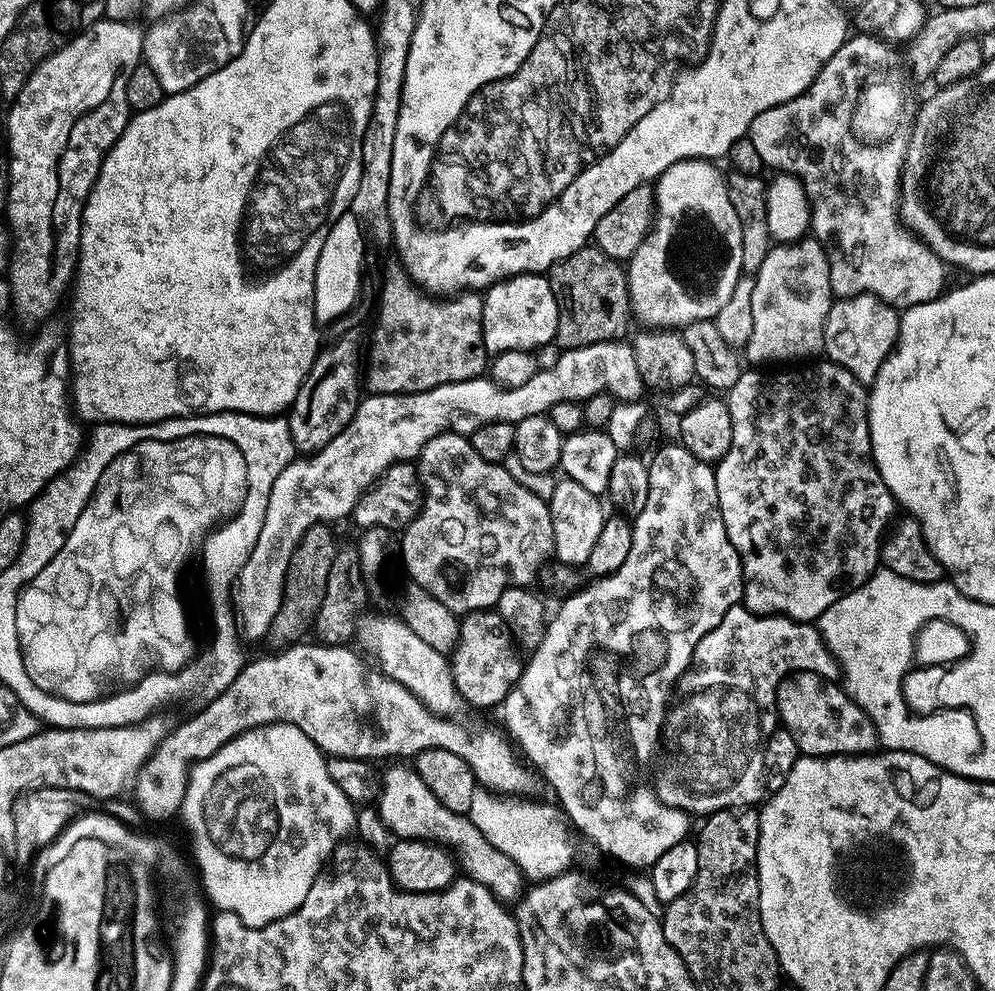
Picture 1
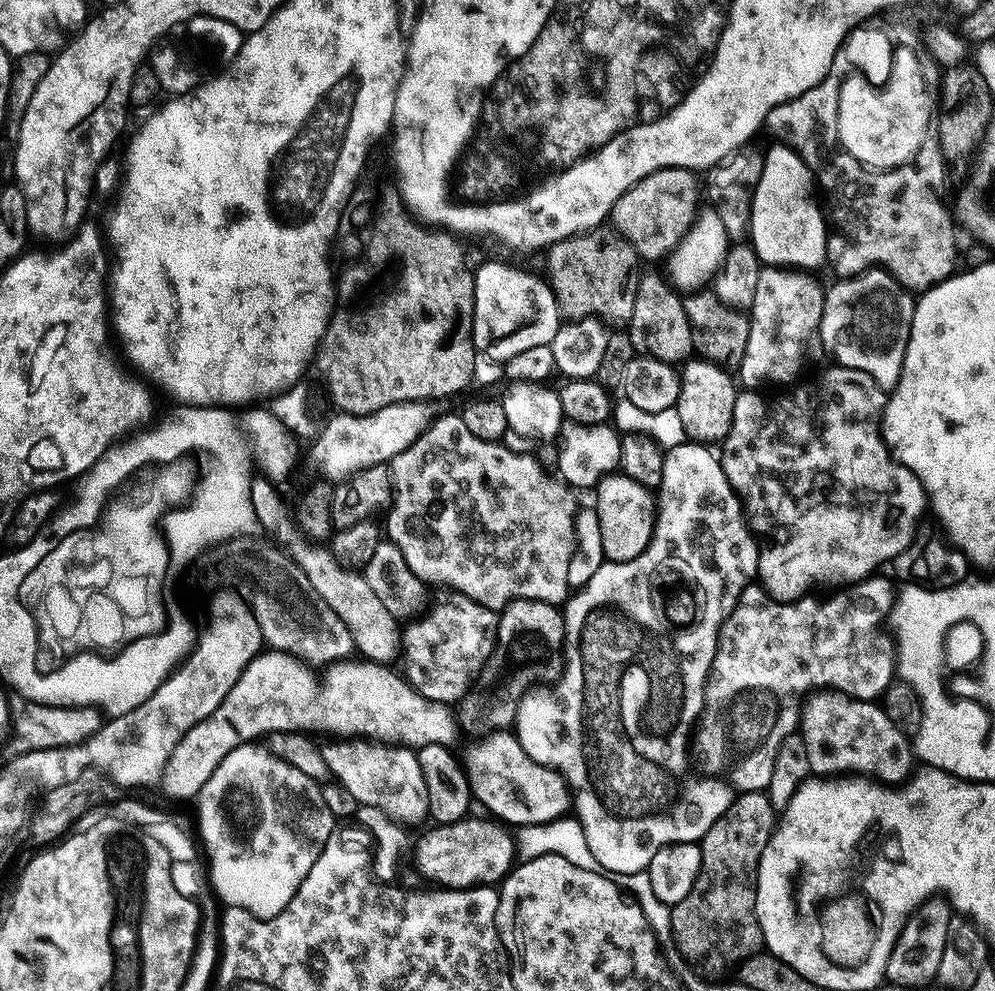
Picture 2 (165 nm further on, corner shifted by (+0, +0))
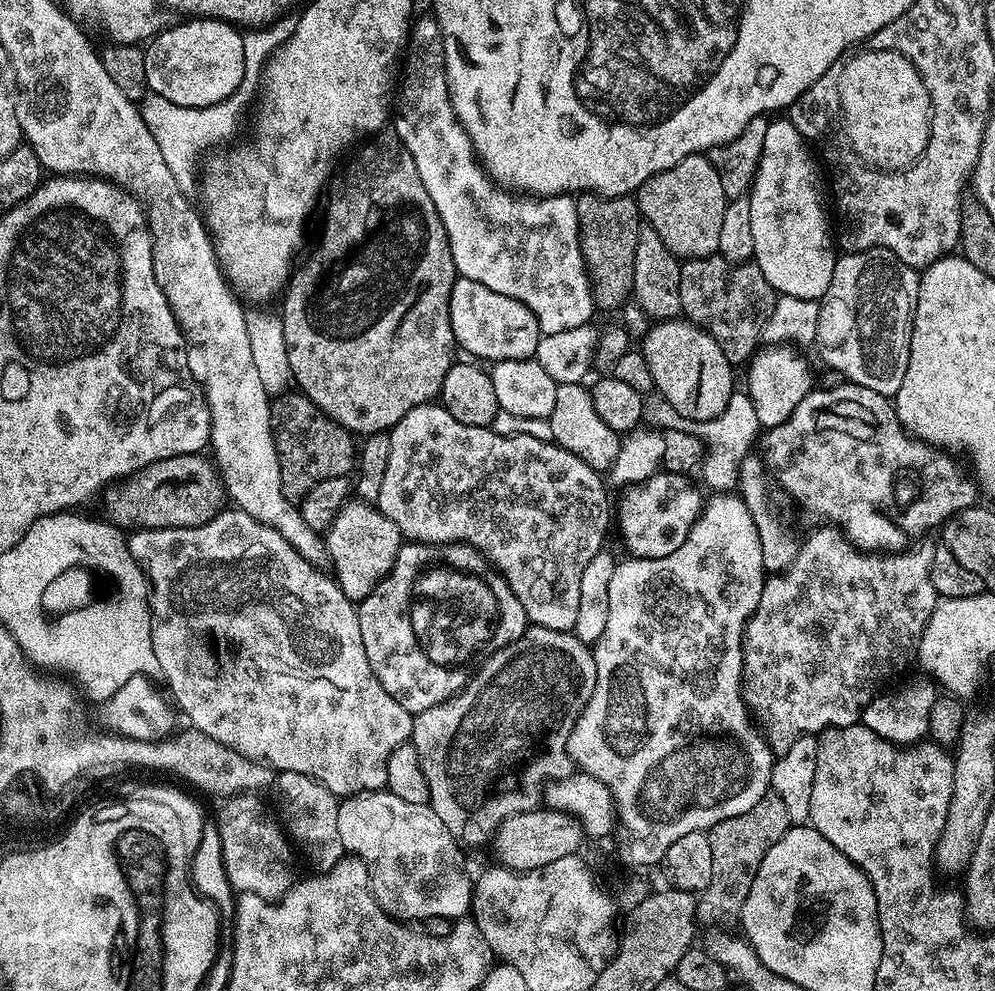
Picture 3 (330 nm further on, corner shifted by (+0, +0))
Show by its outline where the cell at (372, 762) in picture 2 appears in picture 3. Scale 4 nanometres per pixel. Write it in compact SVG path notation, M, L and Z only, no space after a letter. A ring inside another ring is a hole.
M221 510L216 517L210 522L206 522L202 526L194 526L193 528L141 528L133 531L127 537L128 549L138 562L142 562L146 569L146 575L150 585L150 609L152 614L152 646L154 648L154 658L158 658L158 666L164 680L168 683L168 688L172 691L171 699L174 701L175 707L180 708L188 715L188 720L195 731L206 734L210 738L214 738L218 742L222 742L251 757L252 760L263 760L265 764L271 766L277 773L297 772L298 774L306 774L313 776L319 784L325 784L337 798L345 796L353 796L359 792L378 792L387 785L386 766L390 754L398 746L409 743L412 734L413 713L407 712L404 707L394 698L390 698L390 694L382 686L382 682L378 682L378 678L374 674L374 670L370 670L370 658L366 658L366 646L362 646L362 630L358 626L358 614L356 613L357 605L346 598L346 594L342 594L339 584L331 575L323 576L319 571L319 567L309 563L308 560L302 558L294 546L290 546L290 542L286 542L286 538L282 538L282 534L278 534L278 530L274 530L270 526L266 526L262 522L258 522L254 518L250 518L250 514L239 510Z

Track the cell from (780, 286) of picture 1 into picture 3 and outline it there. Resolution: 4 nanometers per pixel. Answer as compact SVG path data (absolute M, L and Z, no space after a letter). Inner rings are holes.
M764 346L757 351L747 365L748 386L746 393L754 404L761 429L767 430L786 422L790 414L813 391L812 372L803 351L792 346ZM798 351L798 352L795 352Z

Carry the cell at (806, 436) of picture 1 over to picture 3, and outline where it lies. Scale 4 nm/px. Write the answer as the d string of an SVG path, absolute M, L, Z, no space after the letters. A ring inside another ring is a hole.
M840 382L837 388L819 388L817 387L809 392L806 398L802 398L802 402L798 402L798 406L790 414L790 418L786 418L786 422L767 429L759 437L758 448L760 446L760 450L758 452L762 457L765 469L770 473L771 479L773 476L780 483L781 490L790 499L797 500L806 511L817 512L818 515L825 516L828 519L825 521L829 525L839 528L849 543L873 554L899 554L905 551L913 541L920 538L915 538L915 536L920 536L923 532L930 531L931 528L939 529L951 516L957 516L962 510L973 507L977 503L978 490L973 481L967 475L964 477L960 473L959 468L952 462L953 457L951 455L939 448L933 448L930 444L923 444L915 436L908 435L903 426L900 425L900 419L896 416L893 401L889 397L878 394L866 386L858 386L851 382Z

